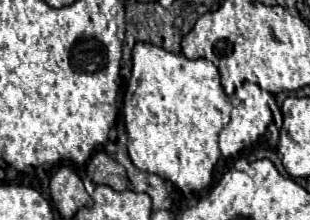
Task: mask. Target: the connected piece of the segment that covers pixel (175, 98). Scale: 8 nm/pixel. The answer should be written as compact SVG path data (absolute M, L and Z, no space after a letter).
M136 43L132 51L132 77L124 93L124 125L128 137L127 150L132 163L154 173L166 181L172 181L184 193L198 193L212 181L212 171L220 159L218 135L230 121L230 99L220 85L218 68L208 59L188 59L178 53L170 53L152 43Z

